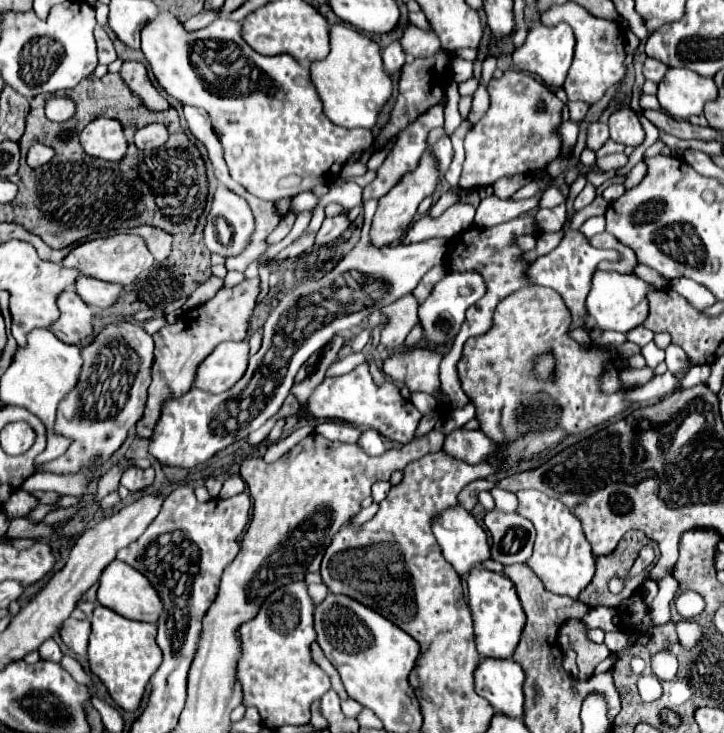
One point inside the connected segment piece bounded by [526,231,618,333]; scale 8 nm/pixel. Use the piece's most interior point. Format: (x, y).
(567, 269)

